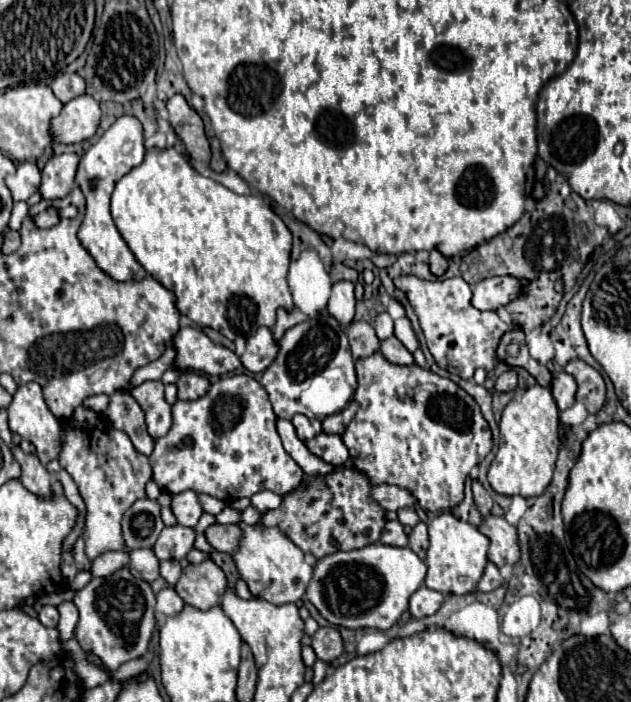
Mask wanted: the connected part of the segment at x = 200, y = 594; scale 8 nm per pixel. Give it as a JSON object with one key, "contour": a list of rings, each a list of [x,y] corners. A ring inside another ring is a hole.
{"contour":[[[203,561],[199,565],[187,565],[179,583],[175,585],[177,595],[187,603],[201,611],[207,611],[219,605],[219,597],[227,589],[225,573],[211,561]]]}

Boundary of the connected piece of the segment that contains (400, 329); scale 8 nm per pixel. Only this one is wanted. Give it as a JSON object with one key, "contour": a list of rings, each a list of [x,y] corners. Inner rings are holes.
{"contour":[[[403,317],[403,319],[397,319],[395,321],[395,337],[413,353],[417,347],[419,347],[419,341],[417,341],[417,335],[413,333],[413,329],[411,329],[411,323],[409,323],[409,319],[407,317]]]}

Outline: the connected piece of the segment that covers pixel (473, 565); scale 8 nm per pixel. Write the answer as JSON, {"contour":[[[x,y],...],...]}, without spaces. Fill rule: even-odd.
{"contour":[[[441,513],[429,523],[429,549],[427,549],[427,577],[425,585],[439,593],[465,595],[471,593],[483,575],[487,565],[489,539],[479,533],[477,527],[453,517],[451,513]]]}

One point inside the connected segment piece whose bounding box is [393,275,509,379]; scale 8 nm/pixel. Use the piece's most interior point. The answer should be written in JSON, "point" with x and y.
{"point":[461,338]}

